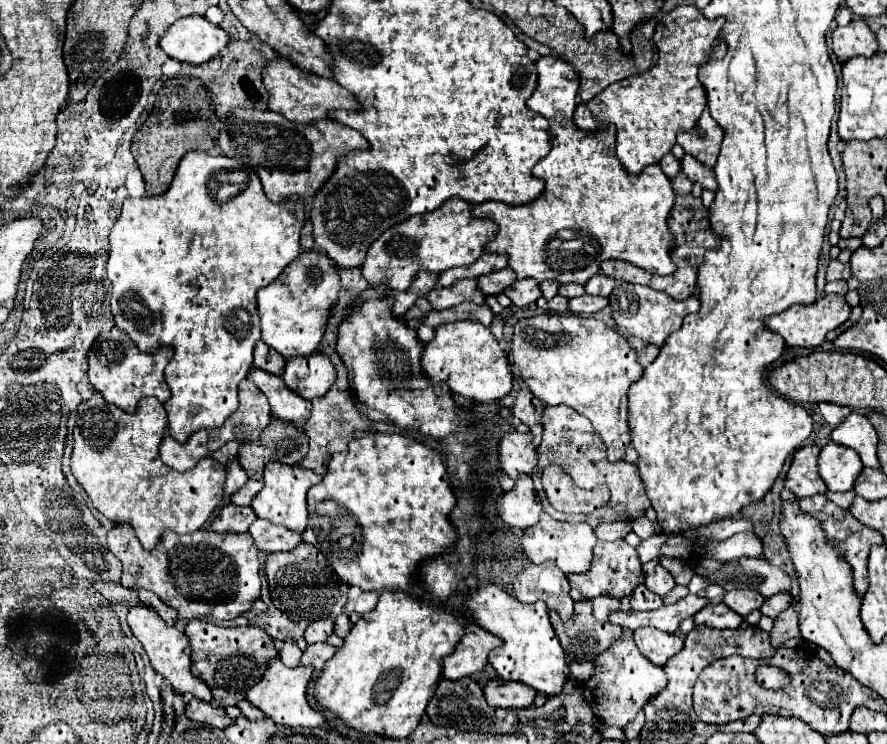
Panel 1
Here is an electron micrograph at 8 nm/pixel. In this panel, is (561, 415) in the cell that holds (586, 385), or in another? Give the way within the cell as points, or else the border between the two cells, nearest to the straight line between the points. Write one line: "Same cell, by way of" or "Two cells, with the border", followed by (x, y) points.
Two cells, with the border (546, 406), (565, 404), (577, 411), (577, 413), (587, 417), (605, 444), (607, 459), (611, 463), (623, 460)

